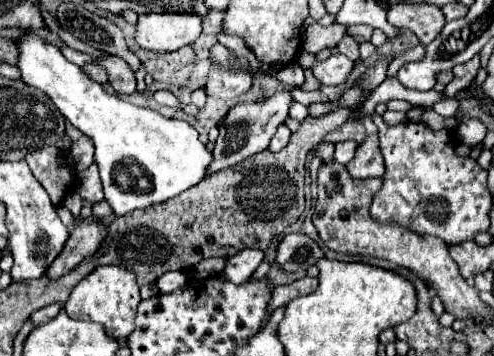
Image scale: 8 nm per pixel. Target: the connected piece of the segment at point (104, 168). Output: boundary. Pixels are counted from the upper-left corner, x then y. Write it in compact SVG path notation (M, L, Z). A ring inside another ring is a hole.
M23 34L17 38L17 44L17 68L21 70L21 80L43 90L61 110L61 114L95 142L95 162L103 180L105 200L111 204L115 216L123 216L137 208L149 208L153 204L175 198L199 184L209 174L213 152L209 152L207 146L199 142L197 130L189 122L165 118L155 110L139 108L121 100L119 96L109 94L79 66L69 62L57 46L49 44L37 34ZM131 164L139 164L139 168L147 172L151 190L123 188L115 182L119 170Z

